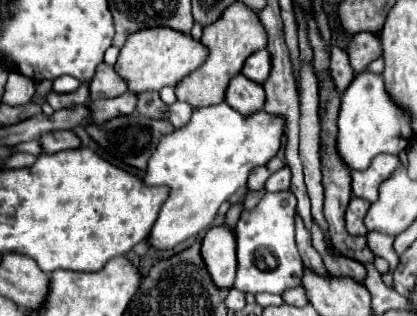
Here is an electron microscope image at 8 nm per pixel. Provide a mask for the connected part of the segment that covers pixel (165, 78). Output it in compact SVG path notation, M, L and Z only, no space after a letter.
M146 28L128 36L114 64L116 74L128 84L128 92L140 94L146 90L160 90L164 86L176 86L184 76L194 72L208 56L204 44L192 36L176 32L172 28Z

